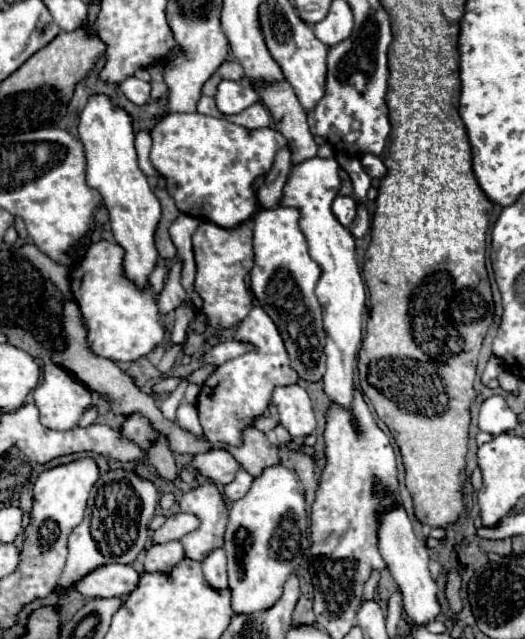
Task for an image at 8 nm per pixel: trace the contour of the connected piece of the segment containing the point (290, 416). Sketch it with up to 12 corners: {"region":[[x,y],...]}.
{"region":[[277,386],[273,406],[293,438],[315,430],[309,394],[299,386]]}

